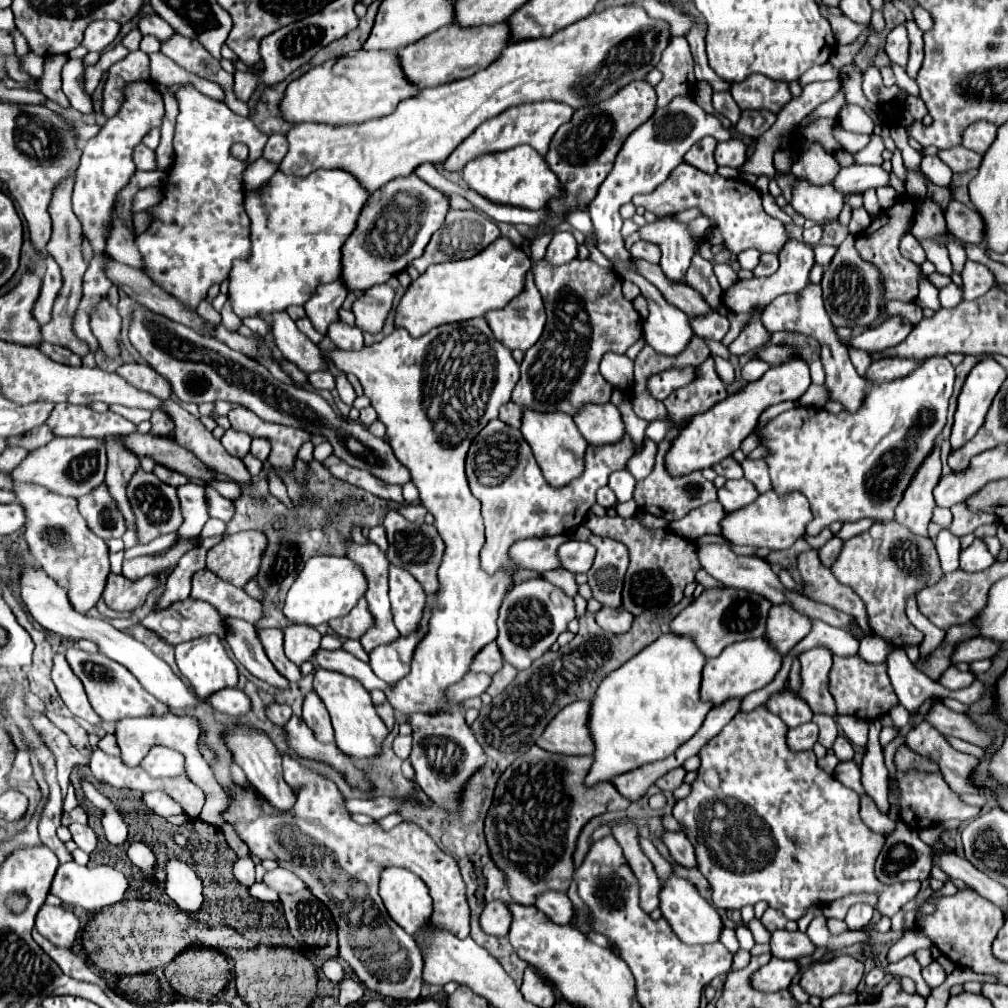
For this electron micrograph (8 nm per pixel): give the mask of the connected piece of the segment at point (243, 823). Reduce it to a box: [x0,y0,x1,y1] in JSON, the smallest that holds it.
[224,757,470,1001]

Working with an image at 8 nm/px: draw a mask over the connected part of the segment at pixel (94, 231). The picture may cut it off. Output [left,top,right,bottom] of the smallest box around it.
[72,81,164,351]

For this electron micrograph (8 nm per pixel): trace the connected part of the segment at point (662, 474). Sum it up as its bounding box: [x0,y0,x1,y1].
[634,437,716,521]

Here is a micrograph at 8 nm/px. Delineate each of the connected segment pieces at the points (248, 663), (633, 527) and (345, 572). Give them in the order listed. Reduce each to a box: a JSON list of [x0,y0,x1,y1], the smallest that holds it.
[[226,617,288,687],[584,513,700,615],[284,555,368,627]]

